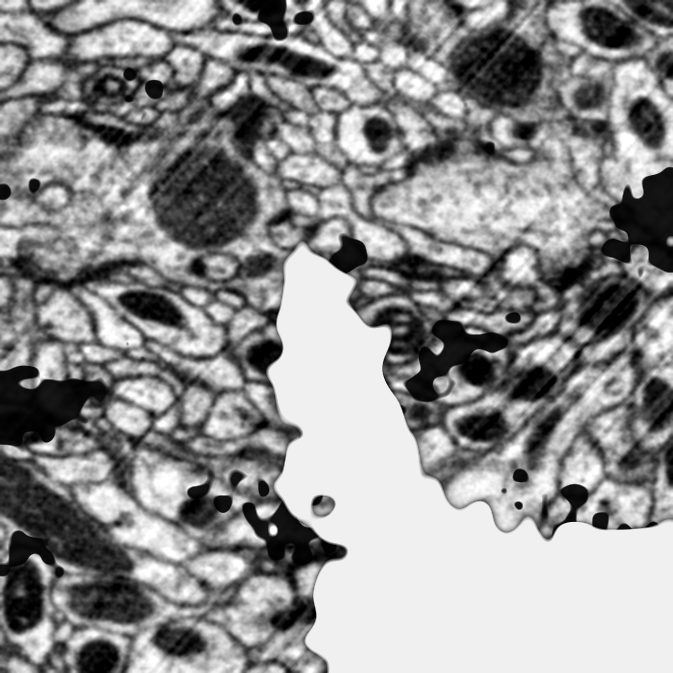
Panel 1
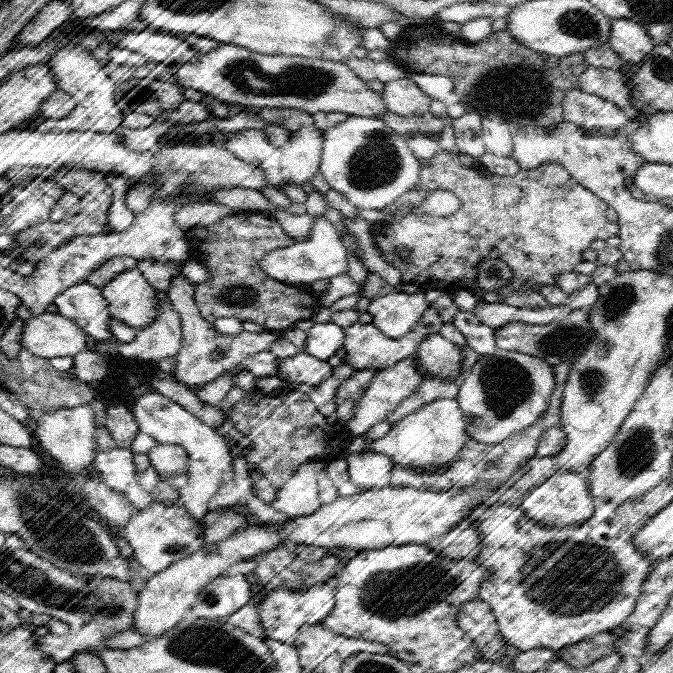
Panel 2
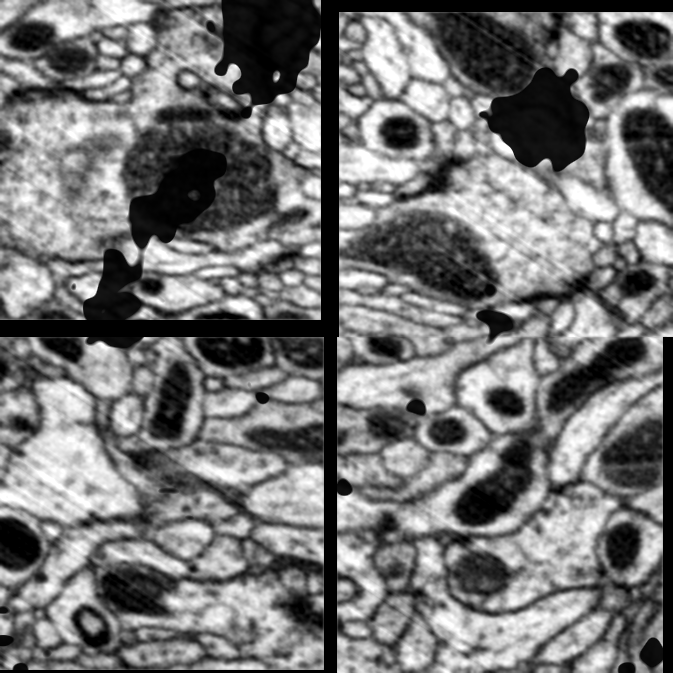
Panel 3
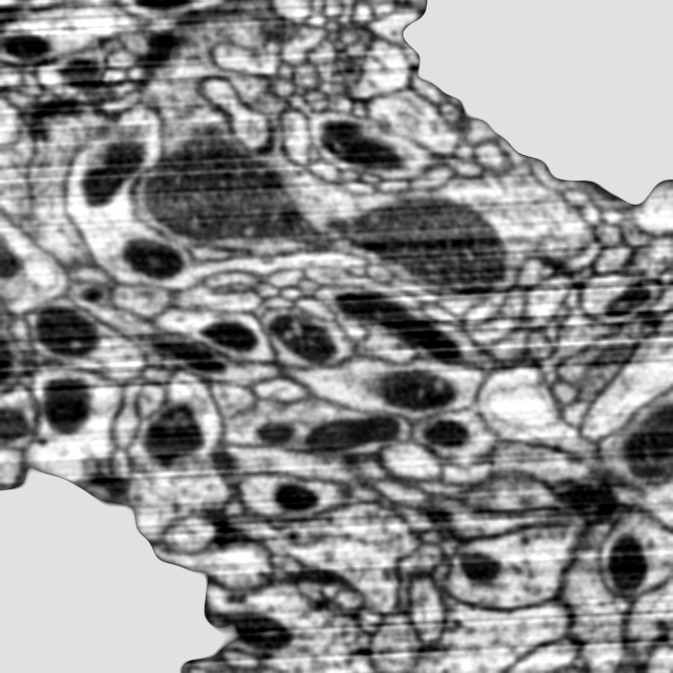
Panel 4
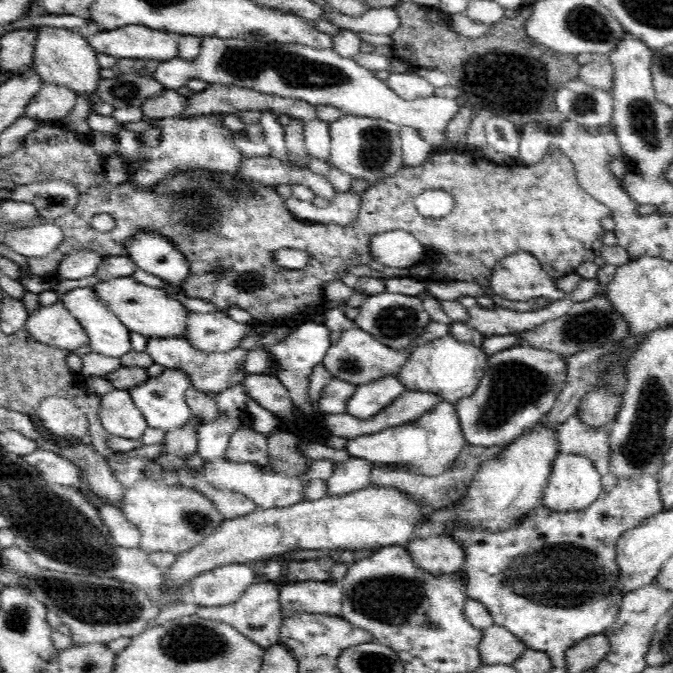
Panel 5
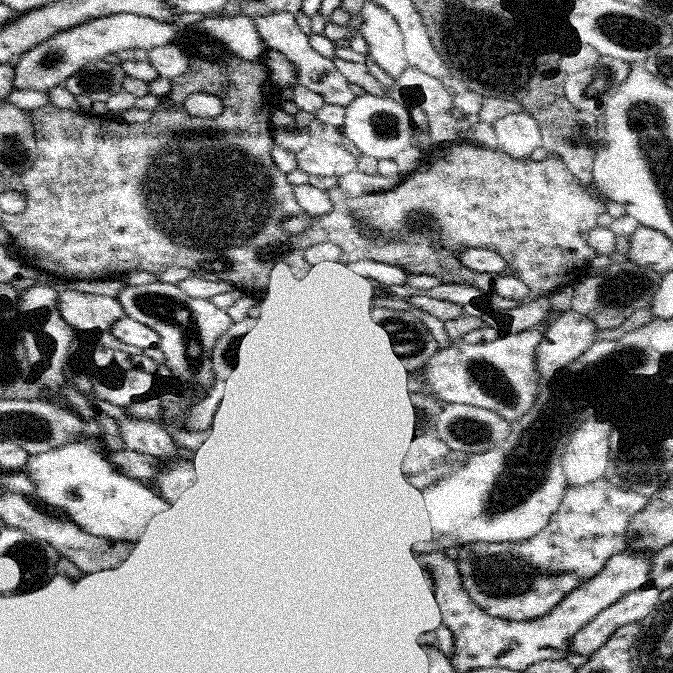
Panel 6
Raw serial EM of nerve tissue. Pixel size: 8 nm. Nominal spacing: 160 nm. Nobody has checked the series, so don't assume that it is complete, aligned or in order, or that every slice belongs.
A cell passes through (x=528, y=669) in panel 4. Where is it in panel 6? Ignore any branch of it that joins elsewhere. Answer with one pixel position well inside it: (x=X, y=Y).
(x=635, y=606)

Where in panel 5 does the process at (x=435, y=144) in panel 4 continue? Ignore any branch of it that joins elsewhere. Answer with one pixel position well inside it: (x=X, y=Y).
(x=370, y=149)

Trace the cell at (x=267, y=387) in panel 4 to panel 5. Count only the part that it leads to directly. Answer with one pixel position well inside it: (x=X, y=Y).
(x=372, y=398)

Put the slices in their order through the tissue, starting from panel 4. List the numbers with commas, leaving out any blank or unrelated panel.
4, 3, 6, 1, 5, 2

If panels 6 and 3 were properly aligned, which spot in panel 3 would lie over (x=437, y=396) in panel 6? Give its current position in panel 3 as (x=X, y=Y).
(x=427, y=396)

